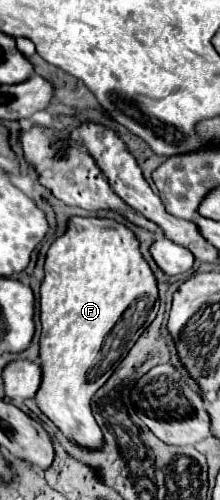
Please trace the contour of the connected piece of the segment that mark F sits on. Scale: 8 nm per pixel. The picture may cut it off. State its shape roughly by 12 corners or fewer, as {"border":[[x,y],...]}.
{"border":[[72,218],[40,286],[40,412],[84,450],[102,344],[158,298],[136,236]]}

